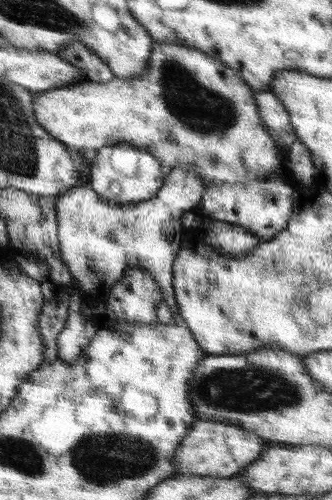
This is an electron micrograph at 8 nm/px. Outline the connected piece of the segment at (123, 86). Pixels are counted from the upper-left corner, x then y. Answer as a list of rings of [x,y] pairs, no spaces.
[[[173,42],[155,43],[146,72],[130,81],[114,79],[106,83],[80,82],[76,86],[58,88],[52,92],[33,92],[32,111],[38,123],[56,141],[62,142],[70,153],[98,150],[119,144],[130,144],[148,150],[166,169],[188,167],[202,180],[203,186],[280,177],[297,187],[289,165],[288,153],[274,143],[265,129],[256,105],[256,93],[219,58],[197,48]]]

